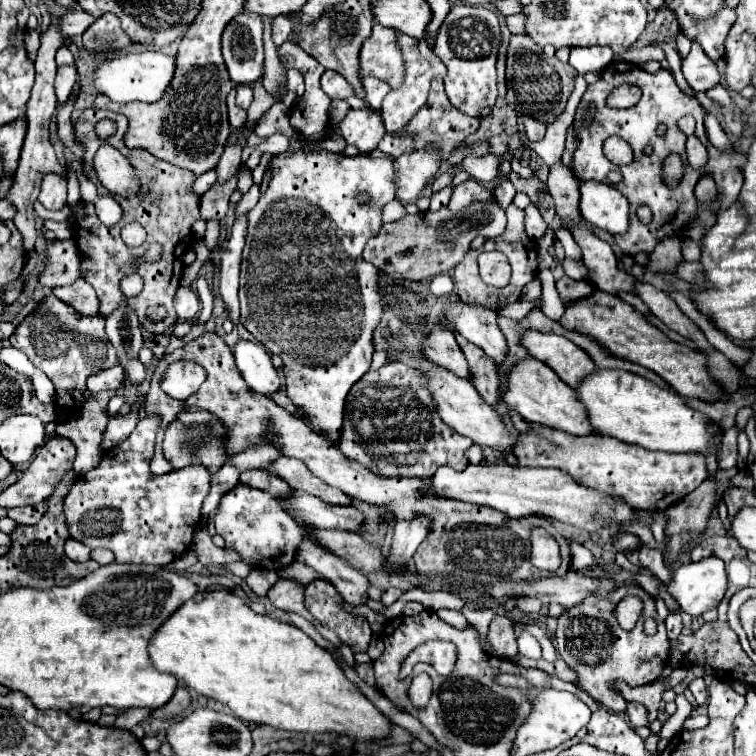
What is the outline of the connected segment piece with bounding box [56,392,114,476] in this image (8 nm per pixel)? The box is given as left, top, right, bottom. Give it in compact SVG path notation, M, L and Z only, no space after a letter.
M98 392L92 400L84 404L84 408L74 418L60 422L56 428L56 432L60 436L70 438L78 450L76 460L74 460L76 476L86 474L88 470L96 468L102 460L100 442L110 420L106 404L112 396L114 392Z

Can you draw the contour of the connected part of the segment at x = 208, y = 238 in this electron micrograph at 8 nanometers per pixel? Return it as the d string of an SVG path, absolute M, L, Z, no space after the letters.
M209 220L206 222L206 232L204 236L204 242L209 249L213 251L218 243L218 238L220 236L220 221L218 220Z

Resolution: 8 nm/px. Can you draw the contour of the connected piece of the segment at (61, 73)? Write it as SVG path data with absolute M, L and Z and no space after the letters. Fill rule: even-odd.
M62 66L58 68L58 74L56 74L56 96L58 96L58 102L66 102L70 92L72 92L72 86L76 84L78 76L76 76L76 66Z

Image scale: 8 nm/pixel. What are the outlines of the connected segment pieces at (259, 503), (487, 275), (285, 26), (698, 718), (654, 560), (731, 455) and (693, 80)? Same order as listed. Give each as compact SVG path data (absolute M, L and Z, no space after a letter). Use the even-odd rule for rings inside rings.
M244 484L234 486L222 496L220 506L216 508L214 524L216 532L224 538L226 548L240 552L242 560L252 566L272 564L280 570L294 560L296 542L300 542L300 526L296 526L294 518L284 512L280 502L272 498L272 494L264 494L264 490Z
M499 251L482 252L478 256L480 276L486 284L504 288L510 282L510 264L508 258Z
M276 16L272 20L272 42L276 46L280 46L282 42L286 42L290 38L290 30L292 30L292 24L286 16Z
M696 715L689 717L683 724L683 730L696 730L706 727L710 722L707 715Z
M642 546L642 550L638 552L638 562L644 566L644 568L650 568L652 574L660 576L664 582L670 580L670 570L666 568L664 564L664 558L658 550L652 550L652 548L646 548Z
M732 426L730 430L724 432L724 440L722 440L722 450L718 456L718 468L728 470L736 466L736 458L738 458L738 428Z
M692 44L688 58L682 60L682 72L688 80L688 84L696 92L706 92L706 90L710 90L722 82L722 74L718 72L716 64L696 44Z

